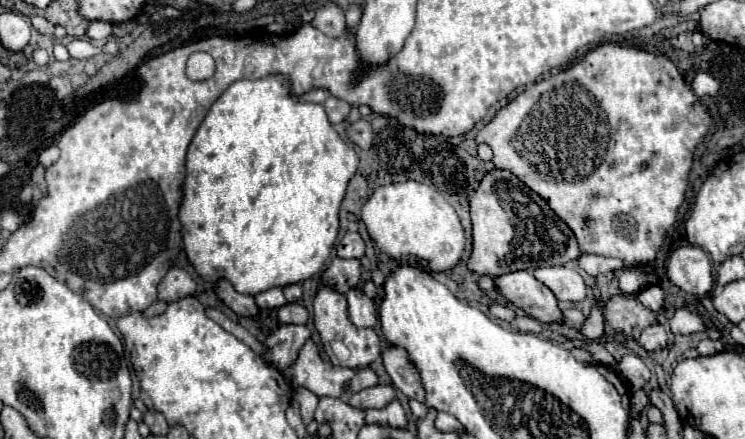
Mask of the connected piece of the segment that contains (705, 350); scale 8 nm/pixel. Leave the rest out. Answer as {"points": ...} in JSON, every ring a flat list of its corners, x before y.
{"points":[[703,339,699,345,697,345,697,351,699,355,713,355,713,353,721,353,723,351,723,343,721,339]]}

